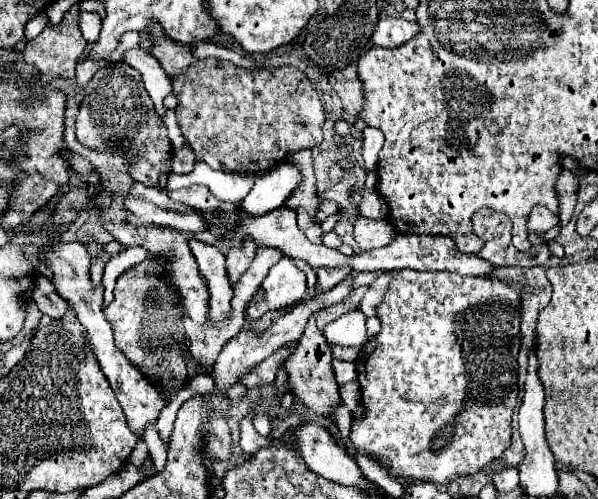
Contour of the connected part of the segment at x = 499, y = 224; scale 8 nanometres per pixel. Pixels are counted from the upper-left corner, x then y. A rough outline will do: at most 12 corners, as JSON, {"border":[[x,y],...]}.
{"border":[[505,213],[473,214],[483,241],[479,257],[493,265],[535,267],[551,257],[545,243],[519,253]]}

